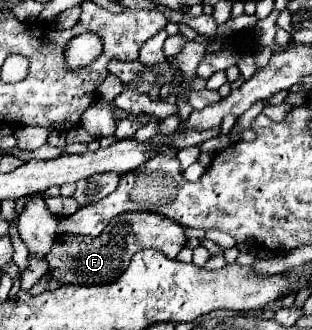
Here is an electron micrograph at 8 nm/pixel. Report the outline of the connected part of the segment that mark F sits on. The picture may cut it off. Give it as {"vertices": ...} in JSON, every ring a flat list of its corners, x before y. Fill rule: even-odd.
{"vertices":[[125,212,125,214,115,216,107,224,107,228,101,232,101,236,97,236,97,238,61,238,59,236,53,250,49,252,47,262,49,262,49,270,51,270,53,278,61,280,65,284,105,284,105,282,117,280,125,272,125,268,129,266,135,252,145,250,145,248,155,248,155,250,161,250,169,258,177,258,179,250,185,244,187,244,185,228,179,226,177,222,173,222,161,214,155,214,155,212]]}

